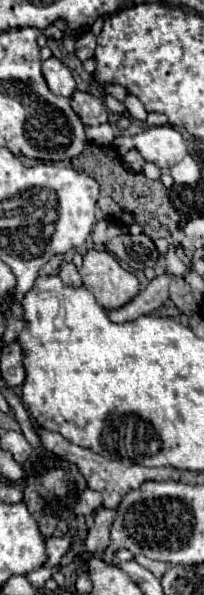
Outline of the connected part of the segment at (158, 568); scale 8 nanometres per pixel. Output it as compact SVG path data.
M135 556L135 562L141 564L143 568L147 568L155 578L161 578L161 576L165 574L165 570L167 570L167 564L165 564L165 562L149 560L149 558L145 558L145 556Z

